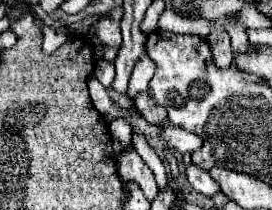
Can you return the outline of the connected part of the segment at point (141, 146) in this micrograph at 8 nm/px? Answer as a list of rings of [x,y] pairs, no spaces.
[[[135,127],[132,128],[132,138],[134,149],[142,157],[145,163],[153,171],[159,189],[163,189],[168,184],[165,166],[155,151],[148,145],[142,133]]]

